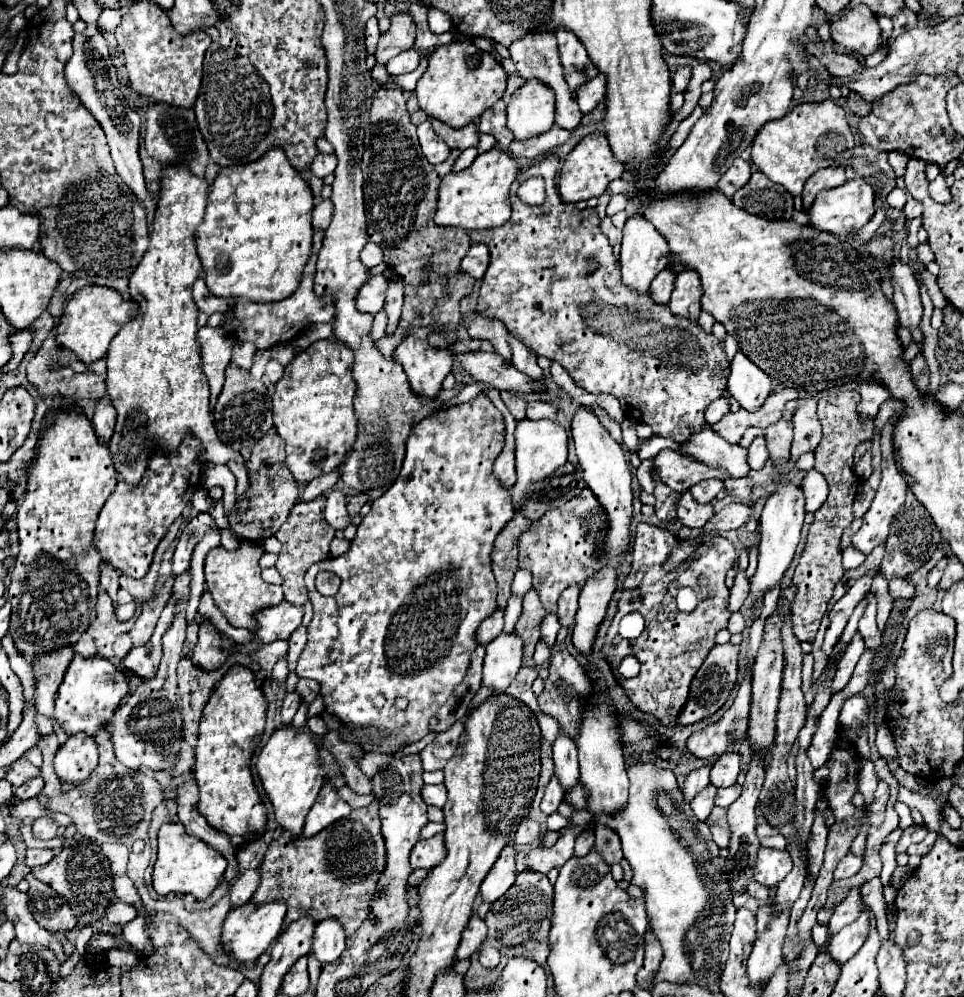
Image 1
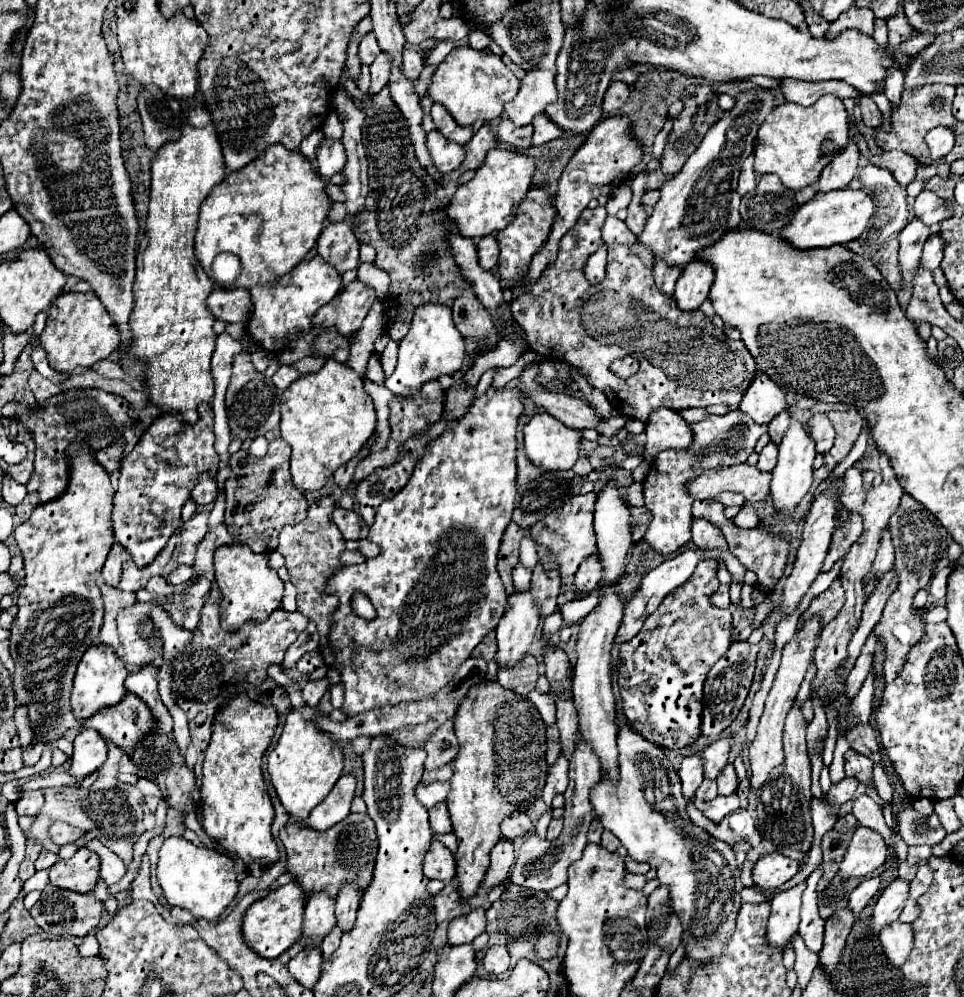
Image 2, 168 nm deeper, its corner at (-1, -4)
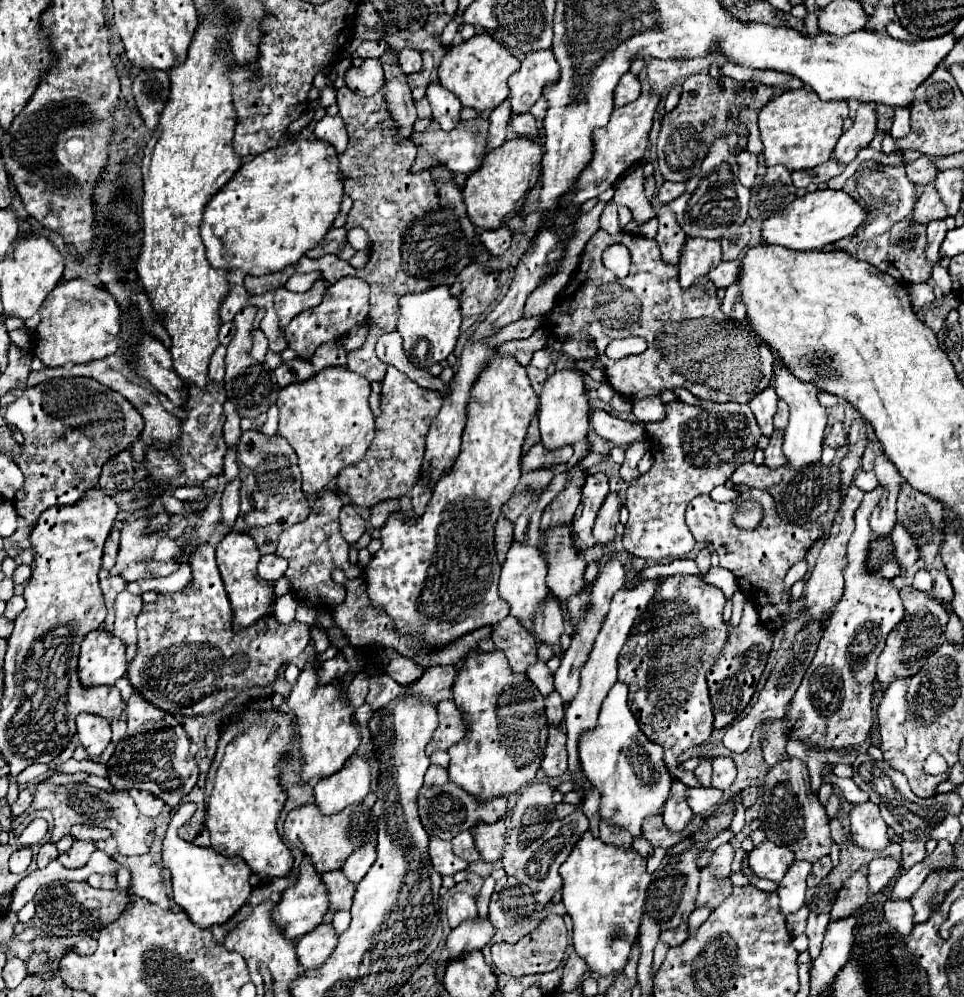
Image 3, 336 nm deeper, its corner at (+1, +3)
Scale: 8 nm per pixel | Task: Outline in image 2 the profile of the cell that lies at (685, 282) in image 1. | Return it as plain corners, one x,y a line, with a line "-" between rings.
691,261
683,267
683,273
675,285
675,301
683,311
695,311
707,299
715,269
705,261

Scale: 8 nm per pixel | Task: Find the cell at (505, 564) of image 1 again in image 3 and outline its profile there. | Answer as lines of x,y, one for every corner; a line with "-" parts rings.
499,516
497,528
495,528
495,550
497,550
499,564
505,562
505,554
511,548
511,544
513,544
513,522

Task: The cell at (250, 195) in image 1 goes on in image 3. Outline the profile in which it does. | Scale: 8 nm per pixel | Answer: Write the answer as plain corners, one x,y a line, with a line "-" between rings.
299,134
291,142
257,154
253,160
245,162
233,174
233,178
217,194
211,196
199,226
207,260
213,268
221,268
227,272
241,270
251,276
263,276
295,264
309,248
321,242
323,234
327,234
339,214
341,198
343,182
339,174
337,152
333,150
333,146
321,140

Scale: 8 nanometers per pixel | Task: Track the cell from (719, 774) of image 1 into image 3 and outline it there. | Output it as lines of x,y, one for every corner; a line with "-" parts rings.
713,758
713,788
729,790
735,780
735,762
731,758

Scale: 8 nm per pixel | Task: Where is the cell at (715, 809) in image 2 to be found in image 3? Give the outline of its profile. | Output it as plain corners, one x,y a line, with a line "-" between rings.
689,788
689,806
695,814
713,812
725,802
725,792
717,788

